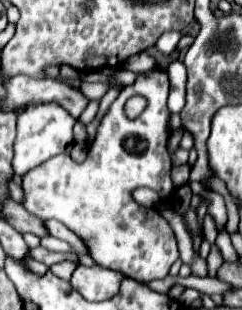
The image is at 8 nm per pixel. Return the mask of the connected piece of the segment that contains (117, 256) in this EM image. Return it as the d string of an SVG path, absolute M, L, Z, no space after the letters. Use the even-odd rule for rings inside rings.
M153 67L139 73L139 79L135 79L133 85L123 87L109 113L103 117L83 163L74 162L66 154L56 156L23 175L21 183L21 205L31 215L43 221L61 221L87 241L97 265L117 269L125 277L141 283L163 279L169 273L169 267L177 261L177 243L169 223L155 209L141 207L131 197L133 189L149 187L159 193L163 203L173 203L175 199L177 187L171 181L173 165L165 145L171 135L167 93L169 79L163 69ZM133 95L145 97L147 107L135 121L129 121L123 113L123 105Z

